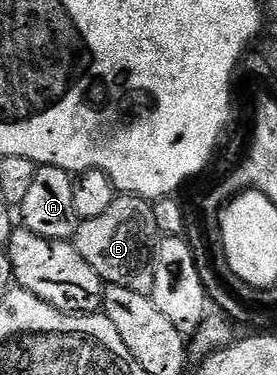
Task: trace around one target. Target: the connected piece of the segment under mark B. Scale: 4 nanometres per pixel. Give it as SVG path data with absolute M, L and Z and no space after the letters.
M119 193L100 216L81 219L72 239L75 248L92 264L103 283L153 295L154 253L160 241L154 207L136 194Z

